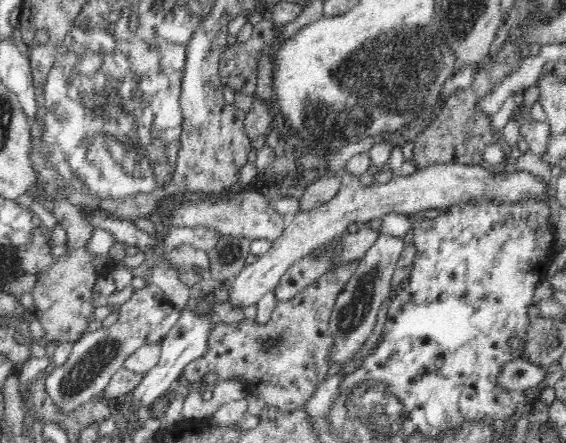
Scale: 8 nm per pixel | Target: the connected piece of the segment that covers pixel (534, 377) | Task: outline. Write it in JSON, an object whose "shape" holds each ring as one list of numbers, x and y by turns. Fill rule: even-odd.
{"shape":[[522,358,506,363,496,384,506,390,524,392,544,381,547,369]]}

